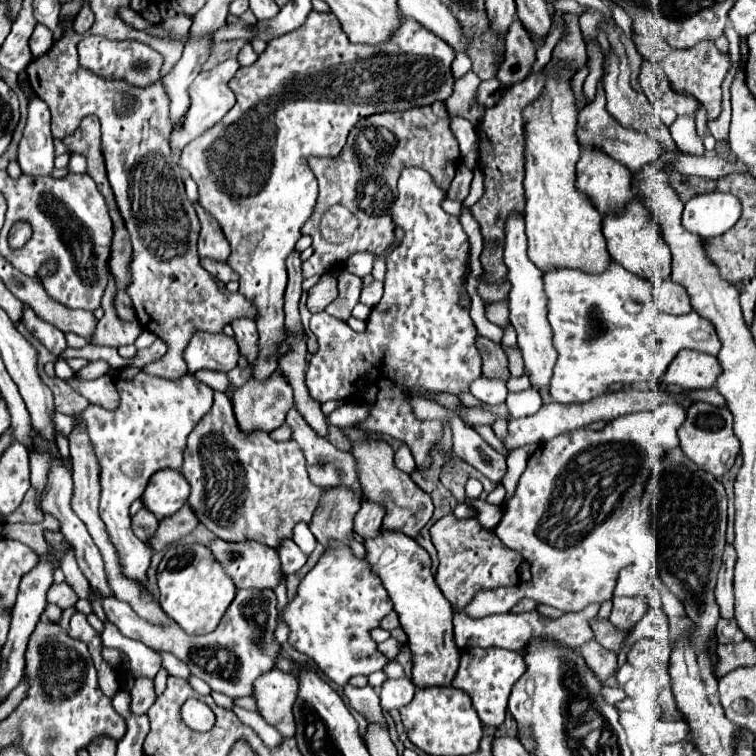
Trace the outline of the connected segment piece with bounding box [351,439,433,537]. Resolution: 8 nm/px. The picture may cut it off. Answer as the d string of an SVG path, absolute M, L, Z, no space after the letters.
M383 439L355 441L355 443L351 443L351 455L355 457L357 477L361 479L359 483L363 487L363 493L369 499L385 503L387 515L385 515L383 529L395 529L409 537L415 537L419 533L419 529L431 519L433 503L431 503L431 497L423 489L419 489L407 473L403 473L401 469L395 467L395 461L393 461L395 453L389 447L389 443L385 443Z

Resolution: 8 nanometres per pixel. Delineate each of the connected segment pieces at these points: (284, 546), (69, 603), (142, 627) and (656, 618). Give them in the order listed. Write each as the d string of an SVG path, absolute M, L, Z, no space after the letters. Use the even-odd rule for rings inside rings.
M283 539L277 547L277 555L281 559L281 571L285 575L289 573L295 573L297 569L301 569L307 561L307 555L299 551L299 547L291 541L291 539Z
M63 581L63 583L51 585L47 599L49 599L49 603L55 603L57 607L61 607L65 611L69 607L75 607L75 603L79 601L79 595L73 591L73 587L69 587L67 581Z
M91 587L89 593L103 605L107 619L115 623L125 637L143 641L151 649L173 653L183 663L187 663L191 673L203 679L211 687L211 691L225 693L233 699L251 695L253 681L265 671L271 671L275 657L279 655L279 645L273 641L273 631L277 627L277 601L271 589L239 589L233 603L225 611L217 631L205 635L187 635L175 623L173 627L169 627L169 631L157 631L157 627L149 627L149 623L137 619L127 603L105 597L95 587Z
M661 607L649 609L649 611L645 613L645 617L635 625L635 631L629 635L627 643L623 643L623 651L621 651L621 655L619 655L618 668L621 667L621 663L626 662L627 655L625 655L625 653L627 653L627 649L631 647L631 643L637 641L637 639L641 639L641 637L651 637L651 639L659 639L661 643L669 643L667 627L669 627L669 623L667 623L665 611L663 611Z

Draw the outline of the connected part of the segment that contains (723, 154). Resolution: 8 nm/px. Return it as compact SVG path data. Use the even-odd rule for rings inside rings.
M721 139L721 141L717 141L715 153L717 153L717 157L719 157L719 159L727 159L727 161L735 161L735 159L737 159L737 157L731 153L729 139Z

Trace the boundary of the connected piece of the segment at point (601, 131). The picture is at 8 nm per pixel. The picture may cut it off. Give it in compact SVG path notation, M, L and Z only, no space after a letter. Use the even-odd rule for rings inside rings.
M603 79L597 83L597 97L593 103L585 105L581 109L581 119L577 123L577 137L581 145L597 145L601 149L607 151L607 155L611 155L613 159L621 161L623 165L627 165L633 173L637 173L643 165L655 162L661 157L665 157L667 149L661 141L657 141L655 137L649 137L647 133L639 133L633 129L625 129L621 127L605 109L605 89L603 89Z

